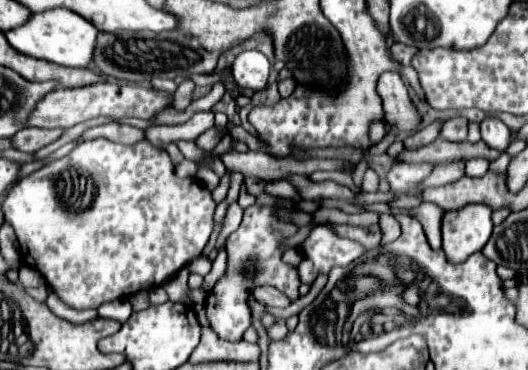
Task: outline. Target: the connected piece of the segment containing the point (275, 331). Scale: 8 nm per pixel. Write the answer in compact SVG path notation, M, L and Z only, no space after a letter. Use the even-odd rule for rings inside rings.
M277 318L277 322L273 326L267 328L267 333L273 340L285 339L288 334L285 319Z

